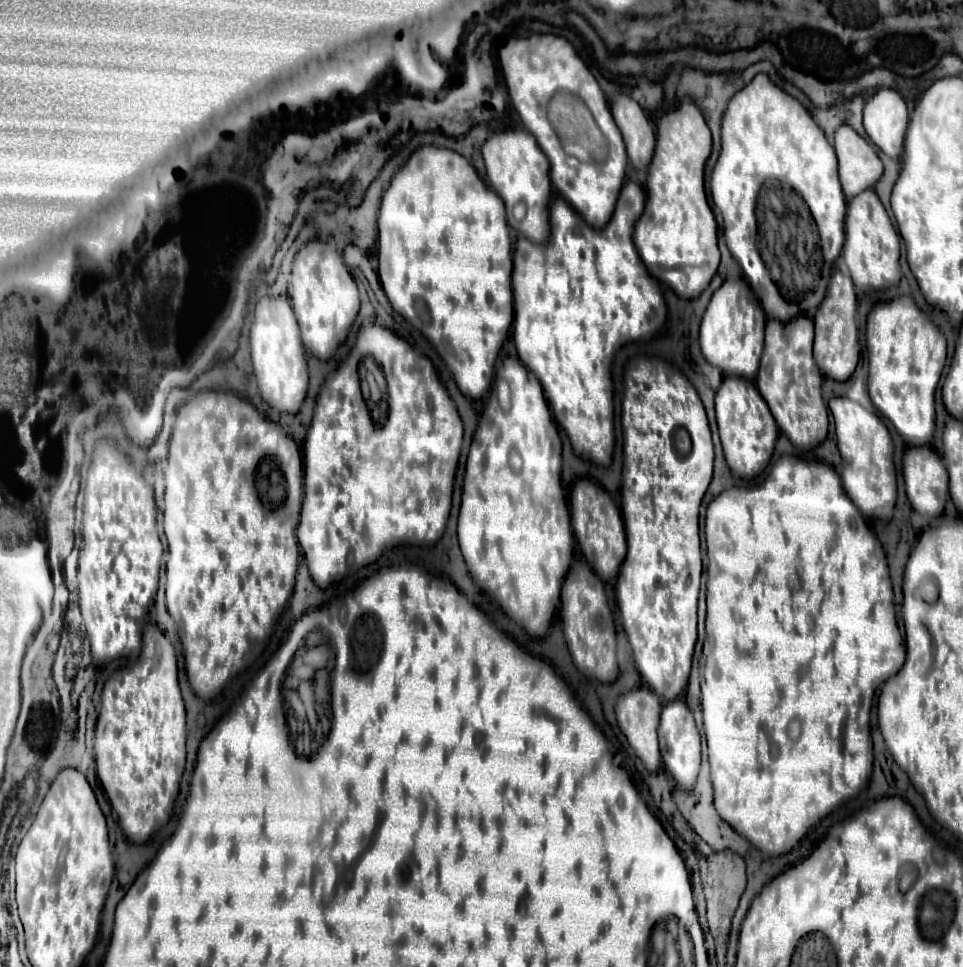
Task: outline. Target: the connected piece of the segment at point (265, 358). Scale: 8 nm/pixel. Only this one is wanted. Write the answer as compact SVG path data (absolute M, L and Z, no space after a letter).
M286 295L260 297L254 307L254 321L250 327L250 355L258 381L260 395L278 411L296 413L306 397L308 369L304 345L300 341L298 323Z

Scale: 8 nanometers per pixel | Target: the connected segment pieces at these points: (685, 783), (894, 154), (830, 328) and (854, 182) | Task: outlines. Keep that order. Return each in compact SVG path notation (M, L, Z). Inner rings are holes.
M682 697L664 703L660 725L658 725L658 739L660 739L660 753L664 769L674 777L676 785L682 789L690 789L698 777L700 769L700 735L692 717L692 711L688 709L686 701Z
M881 88L864 103L864 129L888 157L900 159L908 125L908 104L893 88Z
M834 269L826 297L814 315L814 325L816 325L814 359L820 371L836 381L846 381L854 373L858 363L858 329L854 315L856 315L856 295L854 295L852 277Z
M848 123L836 129L834 149L840 165L840 183L848 199L874 187L882 175L882 161Z

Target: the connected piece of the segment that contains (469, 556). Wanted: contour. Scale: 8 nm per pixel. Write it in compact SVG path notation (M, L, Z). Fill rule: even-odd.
M506 359L500 365L500 377L510 385L510 409L486 415L474 433L462 487L458 541L470 575L480 589L495 600L516 623L530 635L542 637L558 605L562 581L572 563L572 529L570 513L566 513L566 497L562 489L562 443L552 423L552 413L542 393L542 385L518 359ZM510 449L520 457L510 469Z

